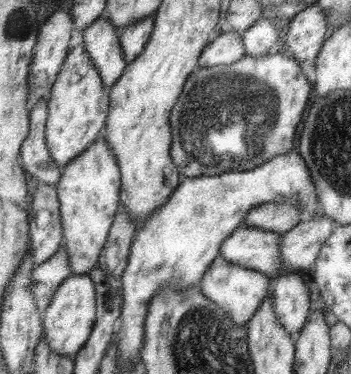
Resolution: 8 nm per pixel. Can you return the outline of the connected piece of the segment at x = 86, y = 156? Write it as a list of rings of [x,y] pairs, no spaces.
[[[104,133],[61,169],[61,178],[54,184],[64,226],[63,248],[67,251],[72,274],[88,274],[98,264],[116,212],[120,209],[121,174],[115,153]]]

